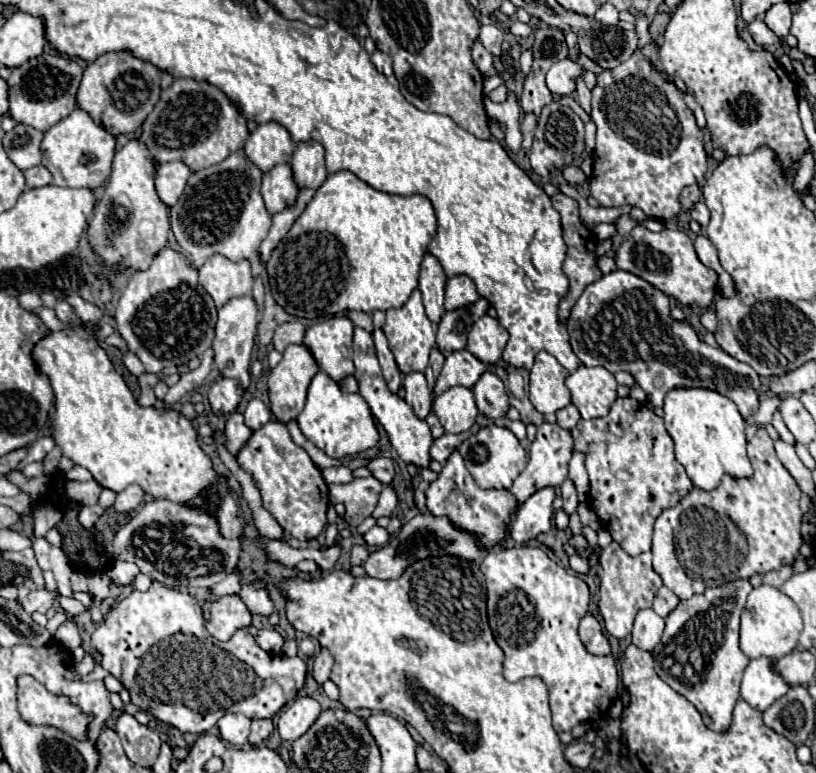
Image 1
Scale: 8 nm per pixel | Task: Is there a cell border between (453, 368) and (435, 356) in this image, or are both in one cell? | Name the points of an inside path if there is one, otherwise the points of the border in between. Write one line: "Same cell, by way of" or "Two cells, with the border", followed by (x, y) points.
Two cells, with the border (435, 396), (435, 384), (438, 380), (438, 377), (440, 376), (440, 373), (442, 372), (442, 367), (445, 363), (445, 356)

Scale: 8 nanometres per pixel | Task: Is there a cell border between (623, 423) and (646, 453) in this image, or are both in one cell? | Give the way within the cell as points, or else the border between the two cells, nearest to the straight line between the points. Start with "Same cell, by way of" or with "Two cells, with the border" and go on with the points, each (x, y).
Same cell, by way of (626, 438), (633, 448)

